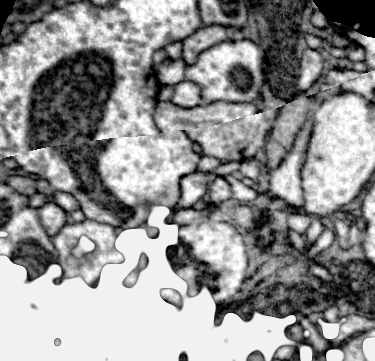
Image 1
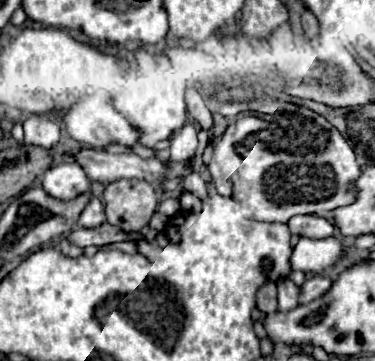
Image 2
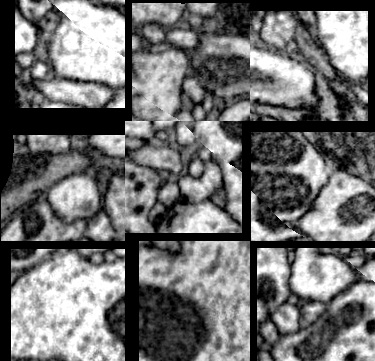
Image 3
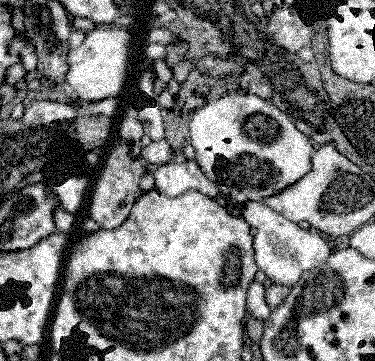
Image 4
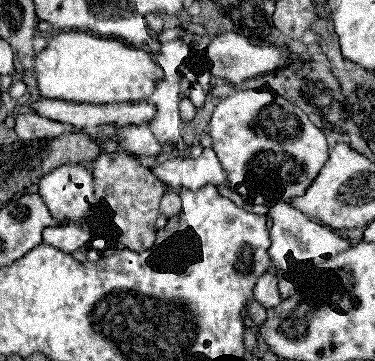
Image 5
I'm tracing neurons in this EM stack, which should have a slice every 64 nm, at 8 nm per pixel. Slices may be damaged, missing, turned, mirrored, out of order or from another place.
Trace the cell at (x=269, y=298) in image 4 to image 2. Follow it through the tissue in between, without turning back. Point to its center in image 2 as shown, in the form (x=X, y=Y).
(x=316, y=286)

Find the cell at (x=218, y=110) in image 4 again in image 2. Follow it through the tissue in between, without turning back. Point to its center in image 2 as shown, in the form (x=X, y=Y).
(x=285, y=161)

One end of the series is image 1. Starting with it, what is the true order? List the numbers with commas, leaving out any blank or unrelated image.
1, 4, 5, 3, 2

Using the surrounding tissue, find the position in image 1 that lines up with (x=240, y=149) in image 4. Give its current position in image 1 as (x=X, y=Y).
(x=191, y=257)

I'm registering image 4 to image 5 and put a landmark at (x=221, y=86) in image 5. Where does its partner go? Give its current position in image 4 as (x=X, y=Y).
(x=202, y=94)

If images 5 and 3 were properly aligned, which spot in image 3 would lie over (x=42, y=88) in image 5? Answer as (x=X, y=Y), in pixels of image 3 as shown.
(x=64, y=69)

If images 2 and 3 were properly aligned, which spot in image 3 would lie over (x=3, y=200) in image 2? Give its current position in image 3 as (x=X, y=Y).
(x=11, y=213)

